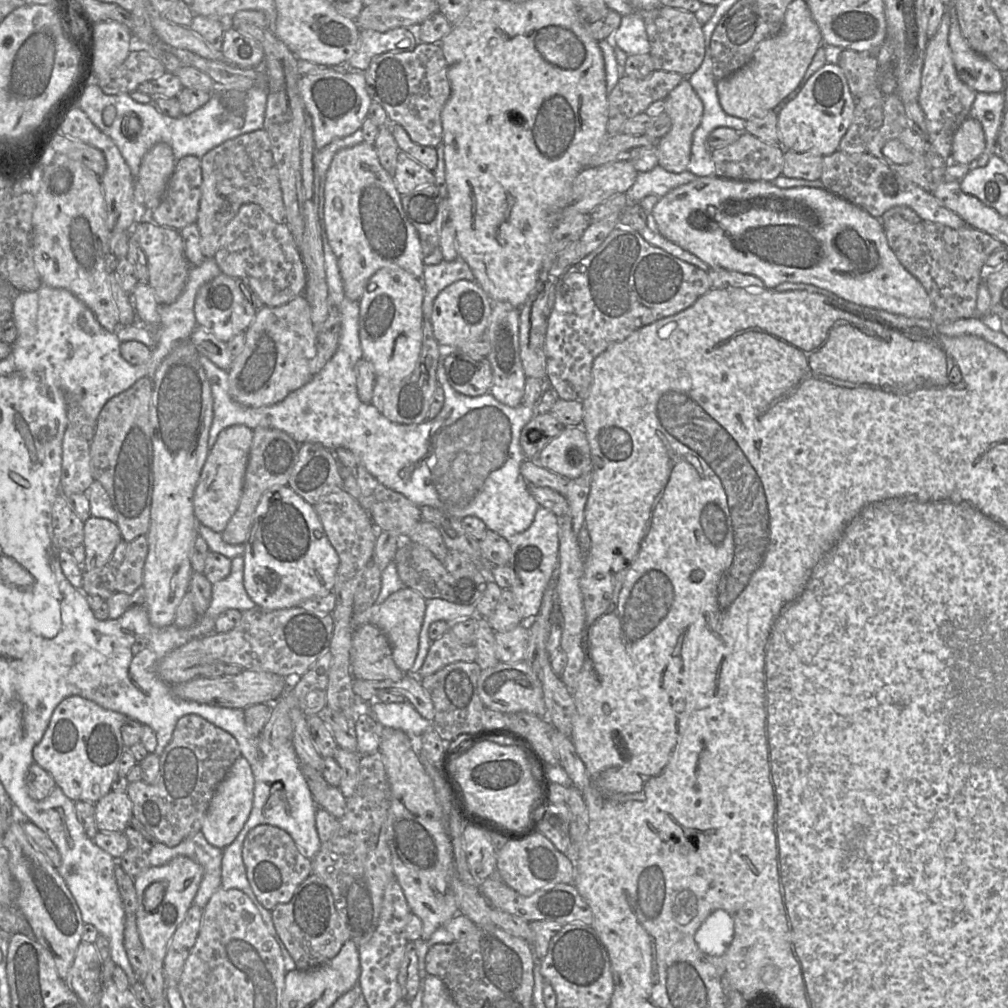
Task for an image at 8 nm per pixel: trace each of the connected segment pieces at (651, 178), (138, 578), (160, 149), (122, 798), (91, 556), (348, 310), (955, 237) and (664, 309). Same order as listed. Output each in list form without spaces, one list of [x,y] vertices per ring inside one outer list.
[[[657,165],[648,172],[638,173],[634,184],[625,194],[630,202],[639,202],[650,195],[661,198],[670,191],[693,182],[697,178],[688,171],[672,173]]]
[[[140,536],[127,543],[122,563],[115,568],[116,592],[131,595],[142,587],[143,572],[148,554],[148,541],[146,536]]]
[[[165,142],[154,145],[144,156],[135,180],[135,200],[149,210],[161,202],[176,162],[171,146]]]
[[[111,791],[95,803],[99,831],[124,832],[133,818],[132,802],[126,792]]]
[[[90,517],[84,522],[85,559],[83,574],[106,565],[122,536],[116,522],[104,518]]]
[[[323,232],[323,253],[326,282],[329,291],[329,306],[339,306],[342,315],[341,336],[338,348],[327,364],[300,389],[275,404],[250,407],[235,401],[229,389],[223,389],[216,379],[212,380],[213,420],[209,431],[209,445],[212,446],[218,434],[235,425],[245,425],[252,430],[276,428],[289,434],[296,441],[320,443],[335,451],[337,448],[350,450],[364,468],[379,483],[413,502],[419,509],[424,506],[442,511],[446,515],[463,519],[475,516],[481,519],[488,530],[505,538],[511,545],[516,538],[530,527],[540,507],[529,491],[529,485],[520,473],[525,457],[520,445],[524,426],[537,413],[534,406],[510,407],[497,401],[490,393],[478,397],[465,396],[455,391],[448,383],[441,358],[437,377],[439,387],[444,391],[444,404],[437,416],[419,424],[399,424],[383,416],[371,403],[363,402],[357,392],[355,367],[364,358],[359,336],[360,307],[357,301],[345,295],[338,260],[331,250]]]
[[[894,215],[881,219],[889,247],[904,266],[924,287],[933,304],[933,325],[975,317],[977,295],[987,274],[987,258],[1003,244],[994,237],[964,225],[959,229],[932,223],[911,224]]]
[[[617,226],[611,231],[611,233],[597,249],[568,268],[568,270],[563,274],[557,283],[555,290],[555,300],[551,313],[548,317],[547,331],[545,335],[545,355],[547,363],[546,381],[548,386],[554,390],[558,399],[566,401],[583,401],[588,395],[591,386],[592,365],[597,356],[599,356],[613,344],[626,339],[640,328],[687,309],[711,289],[712,287],[710,279],[705,271],[672,256],[664,250],[652,246],[640,235],[638,231],[627,226]]]

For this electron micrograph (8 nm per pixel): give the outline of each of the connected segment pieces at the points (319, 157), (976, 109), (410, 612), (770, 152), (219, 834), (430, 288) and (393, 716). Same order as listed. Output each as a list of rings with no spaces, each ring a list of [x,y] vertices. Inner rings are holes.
[[[358,130],[353,134],[336,139],[315,151],[313,155],[314,193],[318,196],[319,217],[322,215],[323,187],[325,176],[334,155],[345,148],[365,142],[363,133]]]
[[[1003,92],[977,93],[971,106],[969,117],[979,121],[983,127],[986,139],[986,149],[976,159],[975,168],[980,168],[989,162],[989,157],[996,153],[996,141],[999,128],[1006,111]]]
[[[403,587],[389,595],[370,618],[370,624],[379,628],[387,637],[396,666],[408,673],[414,665],[419,649],[420,632],[426,609],[426,599],[416,591]]]
[[[742,132],[738,140],[724,148],[711,151],[714,176],[740,181],[772,182],[782,175],[785,150],[780,145],[768,145],[752,135]]]
[[[239,757],[226,777],[218,785],[203,819],[201,833],[213,846],[224,849],[229,846],[245,826],[253,808],[255,780],[249,762]]]
[[[462,259],[442,260],[440,263],[425,266],[421,281],[424,287],[423,316],[430,320],[434,300],[437,295],[453,282],[462,279],[473,280],[469,265]]]
[[[408,702],[371,703],[371,712],[381,726],[398,729],[410,737],[420,737],[431,729],[431,722]]]

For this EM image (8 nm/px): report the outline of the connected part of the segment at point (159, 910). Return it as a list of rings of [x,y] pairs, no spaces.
[[[178,856],[160,866],[150,866],[134,877],[137,894],[137,927],[140,938],[153,957],[153,965],[142,978],[152,1001],[163,999],[166,976],[163,962],[170,940],[178,926],[183,922],[203,877],[201,865],[194,859]]]

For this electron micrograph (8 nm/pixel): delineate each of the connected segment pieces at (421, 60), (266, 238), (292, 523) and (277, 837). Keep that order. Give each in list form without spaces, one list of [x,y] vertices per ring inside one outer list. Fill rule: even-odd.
[[[419,43],[412,50],[375,56],[363,75],[369,97],[384,109],[390,123],[401,126],[417,144],[439,147],[441,112],[451,93],[447,70],[440,43]]]
[[[256,204],[243,205],[227,223],[213,258],[221,273],[240,282],[244,296],[258,309],[281,306],[306,288],[305,265],[289,227],[275,222]]]
[[[273,487],[259,500],[243,544],[243,585],[256,607],[272,611],[299,606],[303,601],[332,593],[339,557],[327,539],[314,507],[289,487]]]
[[[260,824],[249,831],[243,842],[242,857],[256,900],[270,911],[289,902],[298,886],[312,874],[312,860],[299,852],[286,831],[270,824]]]

